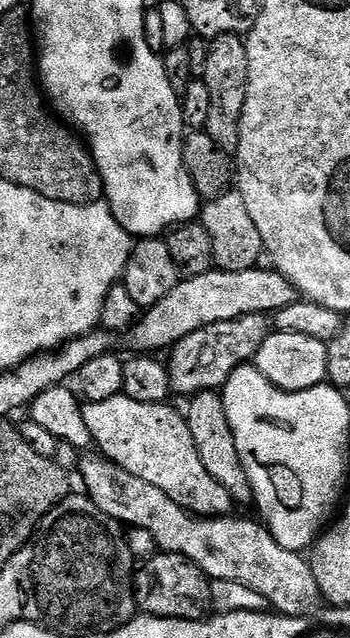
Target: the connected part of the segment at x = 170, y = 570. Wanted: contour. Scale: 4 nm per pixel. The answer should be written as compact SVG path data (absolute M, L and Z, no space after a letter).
M168 551L156 553L138 564L133 580L135 602L145 615L162 619L201 619L212 610L211 580L193 561Z

